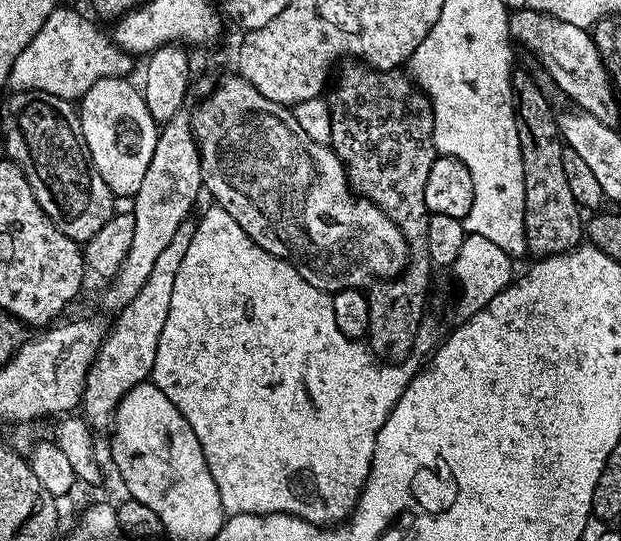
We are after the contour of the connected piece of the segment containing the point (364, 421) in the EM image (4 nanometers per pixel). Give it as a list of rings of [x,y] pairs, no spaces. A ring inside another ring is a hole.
[[[210,205],[198,223],[196,233],[192,237],[192,245],[188,245],[188,253],[184,253],[184,262],[176,273],[176,285],[172,288],[172,302],[168,308],[168,318],[164,320],[164,329],[160,332],[160,345],[156,345],[156,365],[152,372],[152,382],[180,409],[180,413],[192,425],[192,433],[200,441],[204,449],[204,457],[216,485],[220,489],[220,501],[226,513],[308,513],[314,521],[321,520],[337,525],[343,522],[344,515],[358,504],[361,493],[372,465],[372,453],[376,449],[376,437],[388,417],[388,413],[400,401],[404,389],[414,380],[420,370],[417,358],[411,357],[401,361],[382,361],[370,350],[365,342],[344,337],[336,325],[336,317],[332,314],[332,301],[327,292],[316,289],[316,285],[308,285],[304,277],[291,263],[278,259],[272,253],[260,249],[248,233],[242,232],[240,225],[228,217],[223,207]]]

